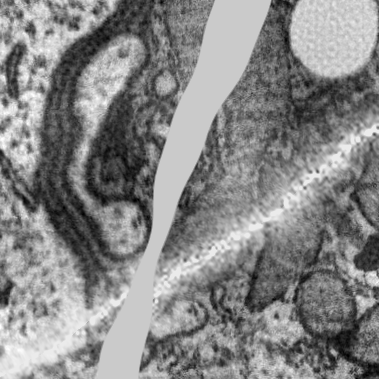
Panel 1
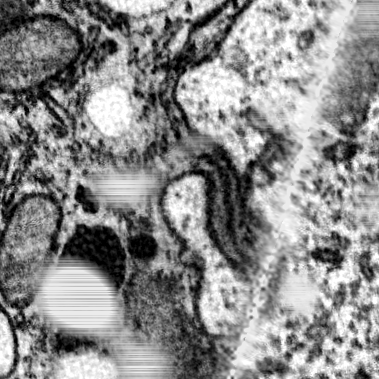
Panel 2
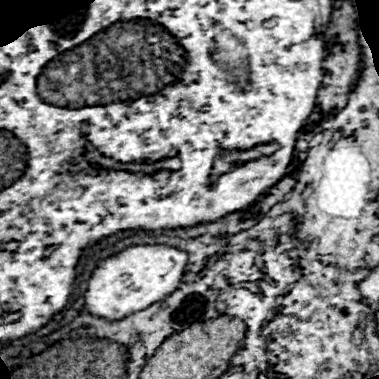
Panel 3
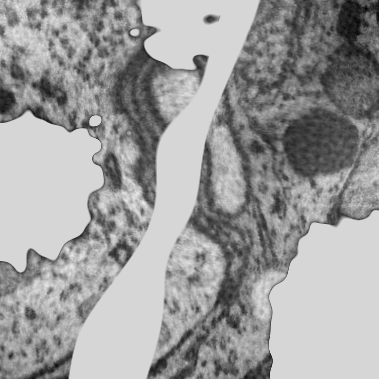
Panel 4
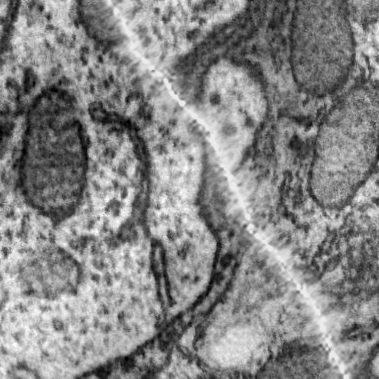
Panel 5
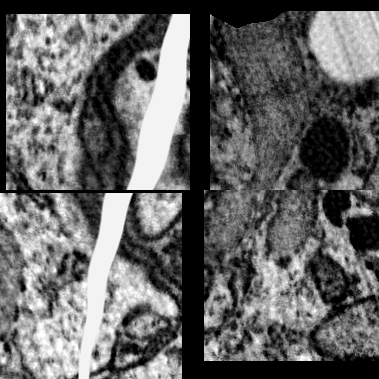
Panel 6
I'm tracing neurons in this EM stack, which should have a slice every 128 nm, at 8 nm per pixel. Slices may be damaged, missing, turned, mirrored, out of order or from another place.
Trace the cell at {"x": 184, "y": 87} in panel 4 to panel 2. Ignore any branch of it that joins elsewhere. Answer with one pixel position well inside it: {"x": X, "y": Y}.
{"x": 184, "y": 201}

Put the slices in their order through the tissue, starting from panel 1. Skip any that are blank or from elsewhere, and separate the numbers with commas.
1, 6, 2, 4, 5, 3

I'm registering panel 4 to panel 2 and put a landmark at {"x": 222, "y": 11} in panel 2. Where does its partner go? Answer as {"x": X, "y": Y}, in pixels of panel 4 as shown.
{"x": 162, "y": 378}

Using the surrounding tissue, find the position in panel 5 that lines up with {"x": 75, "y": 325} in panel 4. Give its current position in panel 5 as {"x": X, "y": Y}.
{"x": 108, "y": 340}

